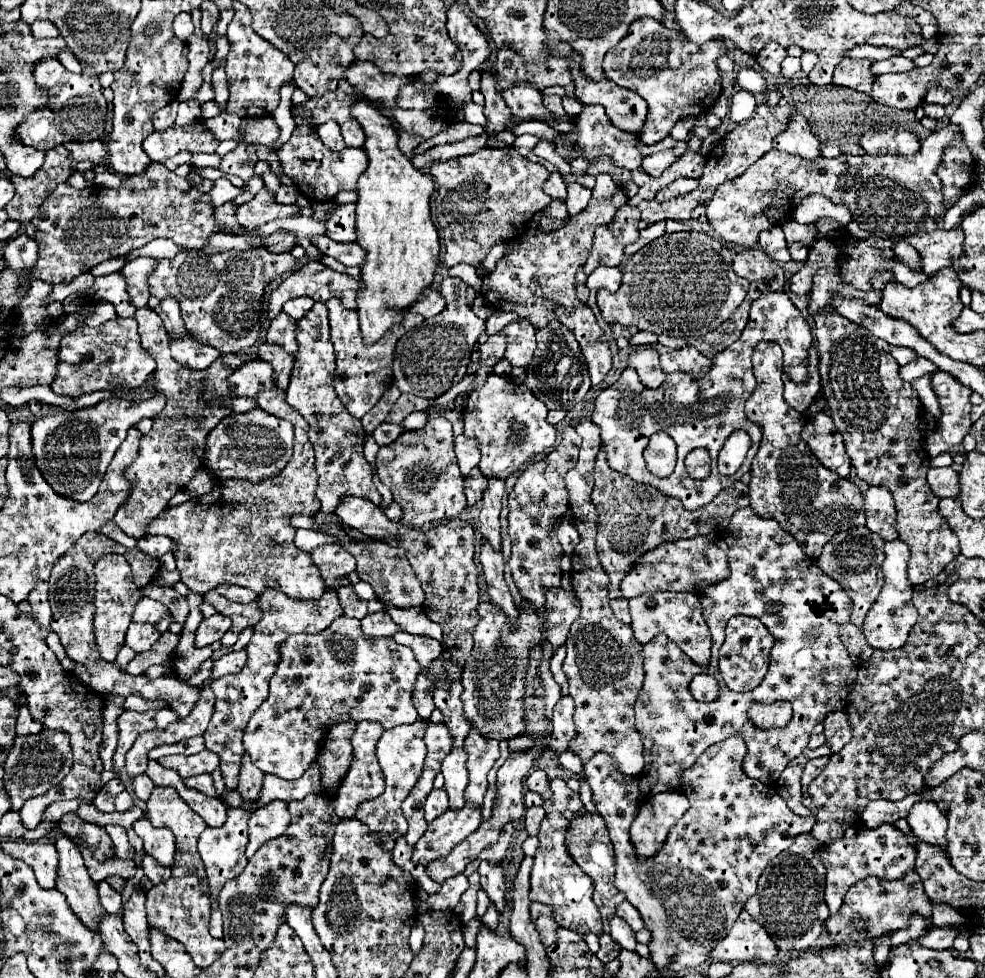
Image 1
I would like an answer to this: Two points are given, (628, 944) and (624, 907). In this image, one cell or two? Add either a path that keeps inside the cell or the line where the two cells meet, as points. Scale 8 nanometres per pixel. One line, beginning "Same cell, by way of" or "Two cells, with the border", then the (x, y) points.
Two cells, with the border (616, 915), (623, 918), (623, 920), (627, 924), (629, 924), (629, 926), (631, 926), (631, 928), (636, 933)

